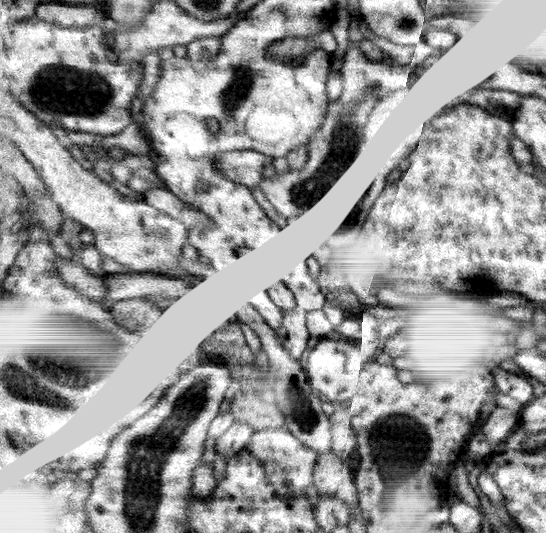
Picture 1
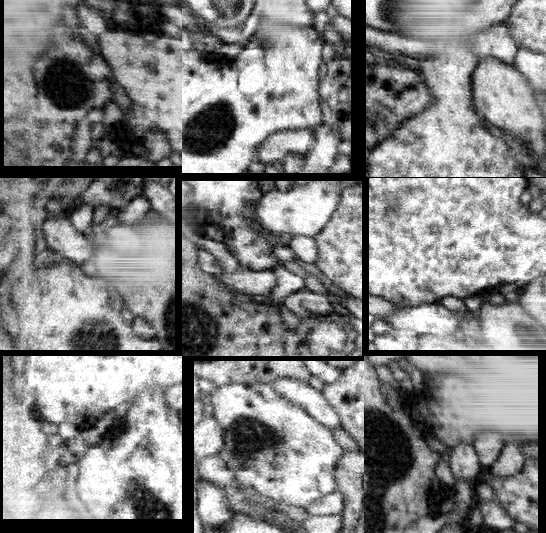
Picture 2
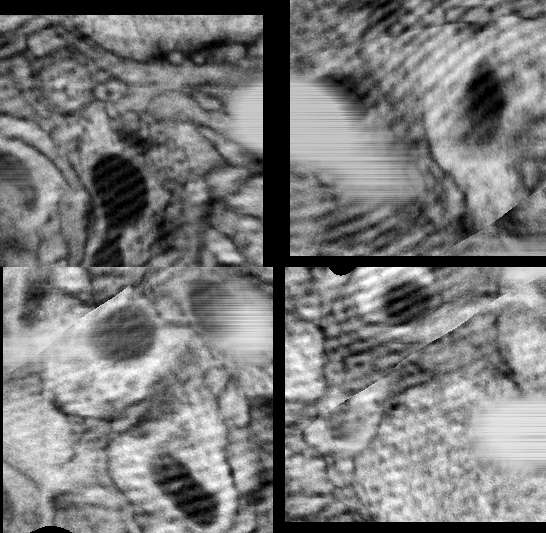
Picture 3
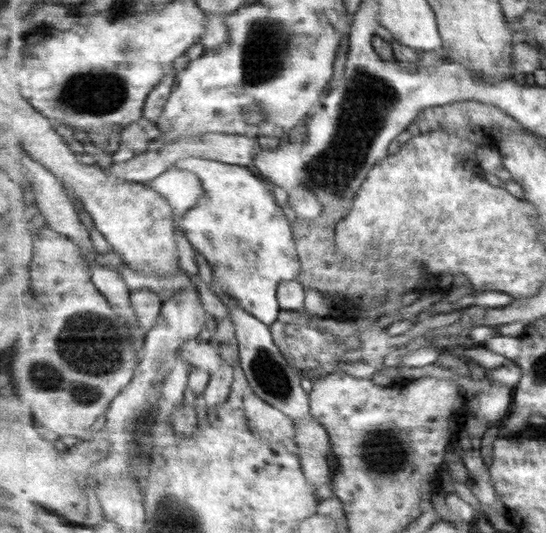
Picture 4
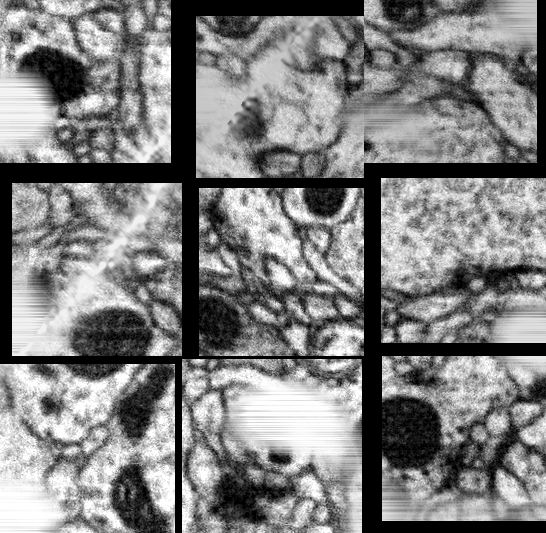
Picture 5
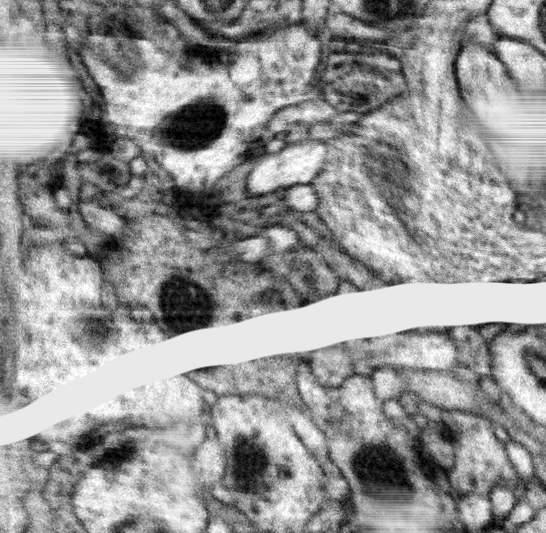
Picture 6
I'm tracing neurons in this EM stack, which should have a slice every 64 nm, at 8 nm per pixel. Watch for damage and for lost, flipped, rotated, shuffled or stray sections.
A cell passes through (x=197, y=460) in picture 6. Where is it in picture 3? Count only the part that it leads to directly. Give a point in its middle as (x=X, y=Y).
(x=235, y=406)

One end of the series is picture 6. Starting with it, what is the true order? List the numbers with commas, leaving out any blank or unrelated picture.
6, 2, 3, 5, 1, 4

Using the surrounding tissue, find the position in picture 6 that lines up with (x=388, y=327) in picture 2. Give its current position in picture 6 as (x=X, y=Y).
(x=391, y=361)

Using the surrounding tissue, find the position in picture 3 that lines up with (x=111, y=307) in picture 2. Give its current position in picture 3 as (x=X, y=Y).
(x=137, y=301)

